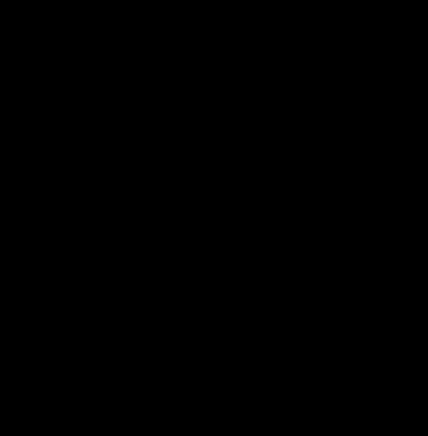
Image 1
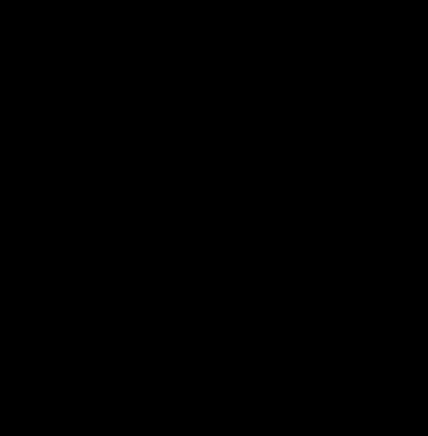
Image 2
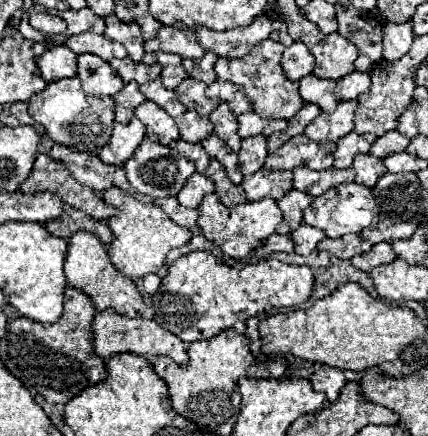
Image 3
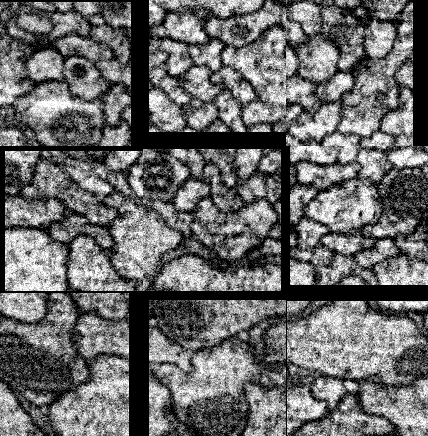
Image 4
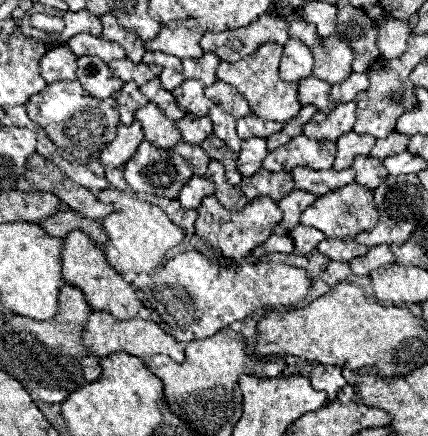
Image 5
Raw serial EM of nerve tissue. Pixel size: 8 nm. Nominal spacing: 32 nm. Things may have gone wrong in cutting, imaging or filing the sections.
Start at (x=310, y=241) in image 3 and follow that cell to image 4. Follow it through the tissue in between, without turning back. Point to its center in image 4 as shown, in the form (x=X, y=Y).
(x=310, y=233)

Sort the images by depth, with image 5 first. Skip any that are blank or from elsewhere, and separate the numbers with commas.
5, 4, 3

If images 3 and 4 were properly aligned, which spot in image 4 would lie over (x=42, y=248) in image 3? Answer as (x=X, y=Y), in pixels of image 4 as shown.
(x=46, y=253)

